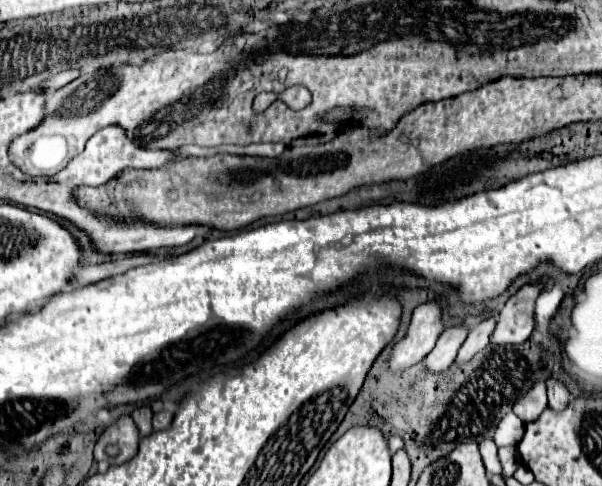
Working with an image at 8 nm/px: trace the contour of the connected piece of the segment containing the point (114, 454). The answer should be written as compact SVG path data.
M120 416L112 426L108 426L94 448L94 458L98 462L108 462L112 464L122 464L126 460L132 460L136 456L140 442L140 432L138 426L132 422L130 416Z

